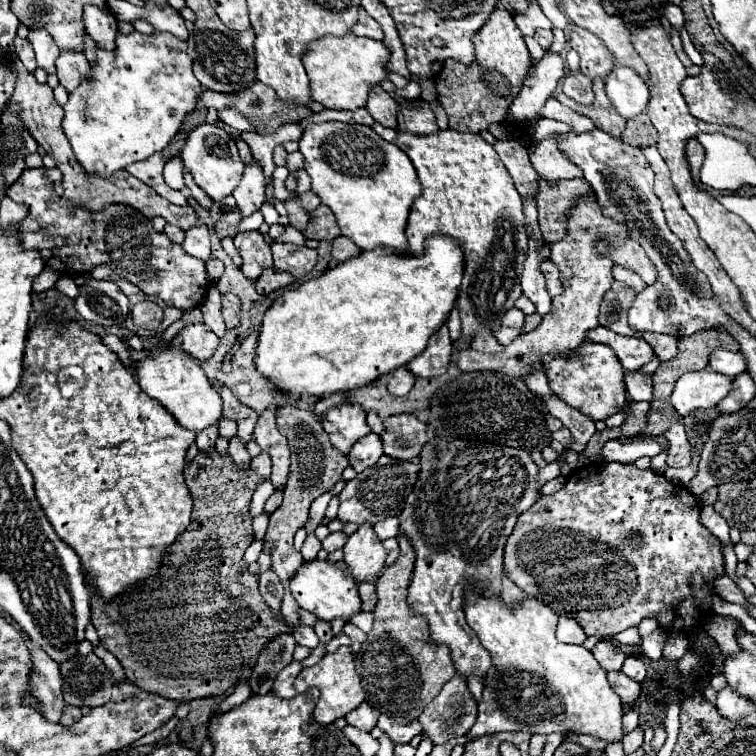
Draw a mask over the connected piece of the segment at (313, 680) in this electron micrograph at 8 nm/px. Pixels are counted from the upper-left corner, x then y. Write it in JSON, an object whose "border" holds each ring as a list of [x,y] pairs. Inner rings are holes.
{"border":[[[340,647],[336,653],[326,653],[320,663],[314,667],[306,667],[298,673],[294,681],[294,689],[308,689],[308,687],[318,687],[320,689],[320,699],[314,707],[314,721],[320,725],[330,725],[338,717],[344,717],[352,709],[356,709],[364,701],[364,691],[360,685],[360,677],[356,673],[356,663],[350,653],[350,647]]]}

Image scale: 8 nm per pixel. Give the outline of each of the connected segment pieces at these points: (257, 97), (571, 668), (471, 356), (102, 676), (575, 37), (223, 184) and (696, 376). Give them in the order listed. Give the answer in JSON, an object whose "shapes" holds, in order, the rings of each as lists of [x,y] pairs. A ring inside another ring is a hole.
{"shapes":[[[[254,83],[252,87],[246,87],[246,89],[242,89],[240,93],[232,93],[232,95],[214,93],[214,91],[204,89],[204,91],[200,91],[200,97],[196,99],[194,109],[192,109],[190,113],[186,113],[186,117],[184,117],[182,123],[188,123],[190,115],[192,115],[192,113],[198,113],[202,107],[216,107],[218,111],[222,111],[222,109],[236,109],[238,113],[242,113],[242,117],[246,117],[246,119],[256,127],[256,133],[260,133],[260,135],[272,135],[272,133],[276,133],[276,131],[280,129],[280,125],[284,125],[284,123],[298,123],[298,121],[302,121],[302,119],[306,119],[306,117],[312,117],[312,115],[314,115],[314,113],[312,113],[310,109],[306,109],[306,107],[300,107],[300,109],[298,109],[298,107],[294,107],[294,105],[290,107],[290,105],[278,101],[274,89],[268,87],[268,85],[262,85],[262,83]]],[[[474,593],[466,595],[466,621],[476,631],[480,643],[492,653],[494,671],[488,673],[484,681],[484,695],[478,705],[478,717],[474,727],[468,731],[468,739],[500,733],[500,731],[526,731],[526,733],[586,733],[604,739],[608,745],[622,741],[622,703],[606,681],[604,669],[600,669],[592,651],[582,645],[566,645],[556,639],[558,615],[536,601],[536,597],[526,597],[514,609],[506,607],[504,601],[482,599]]],[[[580,201],[568,215],[568,235],[550,247],[550,259],[560,271],[560,281],[564,291],[552,299],[552,309],[542,317],[542,323],[512,341],[500,353],[478,353],[474,349],[464,349],[454,355],[454,363],[462,371],[502,371],[510,377],[524,379],[530,371],[542,371],[544,357],[578,357],[578,349],[586,339],[588,329],[598,327],[600,303],[604,293],[612,287],[612,267],[614,263],[596,253],[594,241],[608,237],[610,241],[628,239],[628,229],[612,219],[606,219],[596,201]]],[[[94,653],[90,655],[74,655],[70,661],[64,661],[60,665],[60,673],[64,679],[62,691],[64,691],[64,703],[66,705],[76,705],[76,707],[96,707],[96,705],[104,705],[108,701],[124,701],[128,697],[132,697],[134,693],[138,693],[136,685],[128,683],[128,681],[120,681],[118,685],[114,685],[108,669],[104,667],[102,659],[96,657]]],[[[574,27],[570,33],[570,47],[580,55],[580,71],[590,79],[606,79],[614,67],[610,51],[602,41],[586,29]]],[[[202,123],[196,129],[192,129],[188,133],[186,145],[184,145],[182,153],[180,153],[180,159],[182,159],[184,167],[190,171],[194,183],[204,193],[208,193],[214,201],[222,201],[224,197],[228,197],[238,187],[238,183],[242,181],[244,163],[242,163],[240,155],[238,155],[236,143],[224,129],[220,129],[216,125],[204,125]]],[[[710,367],[702,371],[684,373],[672,391],[672,407],[678,415],[686,417],[694,409],[708,409],[718,405],[720,399],[730,391],[732,379],[714,373]]]]}

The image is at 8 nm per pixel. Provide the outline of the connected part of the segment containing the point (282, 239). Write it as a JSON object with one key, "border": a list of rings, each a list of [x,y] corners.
{"border":[[[288,225],[288,229],[284,231],[284,235],[280,235],[278,239],[272,239],[272,243],[296,243],[296,245],[304,245],[304,241],[306,241],[306,237],[300,233],[300,231],[296,231],[294,227],[290,227]]]}

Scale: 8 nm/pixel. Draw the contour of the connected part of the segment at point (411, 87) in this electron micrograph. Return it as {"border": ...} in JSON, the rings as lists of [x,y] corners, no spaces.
{"border":[[[409,80],[403,89],[396,89],[398,97],[404,97],[409,100],[417,99],[420,97],[421,88],[414,81]]]}

